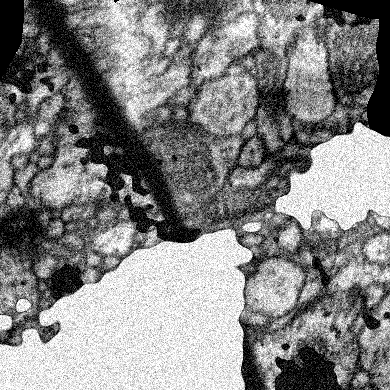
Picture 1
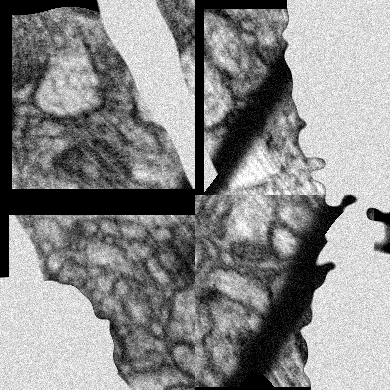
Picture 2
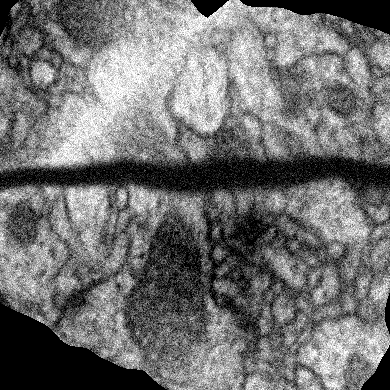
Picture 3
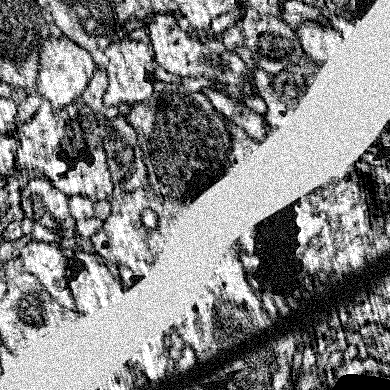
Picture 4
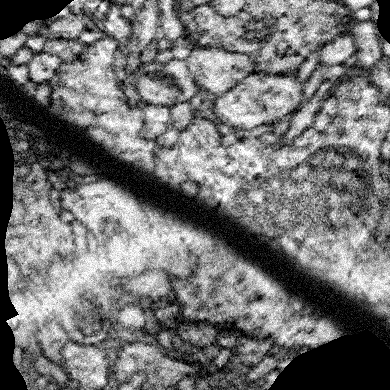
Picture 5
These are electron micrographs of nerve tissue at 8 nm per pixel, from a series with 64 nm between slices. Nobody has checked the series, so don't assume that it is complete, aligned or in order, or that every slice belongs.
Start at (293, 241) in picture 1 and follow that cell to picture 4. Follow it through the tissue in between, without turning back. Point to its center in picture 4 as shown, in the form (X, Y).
(81, 206)

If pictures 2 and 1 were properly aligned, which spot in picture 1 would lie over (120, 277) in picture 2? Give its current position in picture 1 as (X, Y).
(88, 263)

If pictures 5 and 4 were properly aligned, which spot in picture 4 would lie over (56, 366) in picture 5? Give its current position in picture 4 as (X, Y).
(308, 5)

